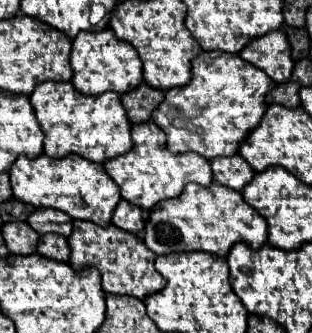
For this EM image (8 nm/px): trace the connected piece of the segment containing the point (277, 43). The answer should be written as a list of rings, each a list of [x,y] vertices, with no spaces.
[[[270,31],[264,37],[250,41],[250,45],[242,51],[242,55],[246,53],[246,57],[242,57],[242,59],[248,61],[250,65],[256,65],[258,69],[262,69],[276,83],[286,83],[286,81],[290,81],[290,75],[294,69],[290,51],[292,49],[290,49],[290,43],[288,43],[288,37],[284,35],[284,31],[282,33]]]

